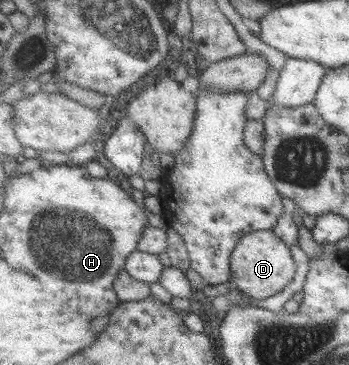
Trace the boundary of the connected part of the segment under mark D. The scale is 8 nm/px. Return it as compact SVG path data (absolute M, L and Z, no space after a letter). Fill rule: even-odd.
M261 230L247 234L239 242L238 249L235 250L232 258L232 268L234 271L233 286L242 289L251 297L269 299L281 293L287 285L295 281L299 265L293 257L290 244L282 236L277 235L274 230Z

